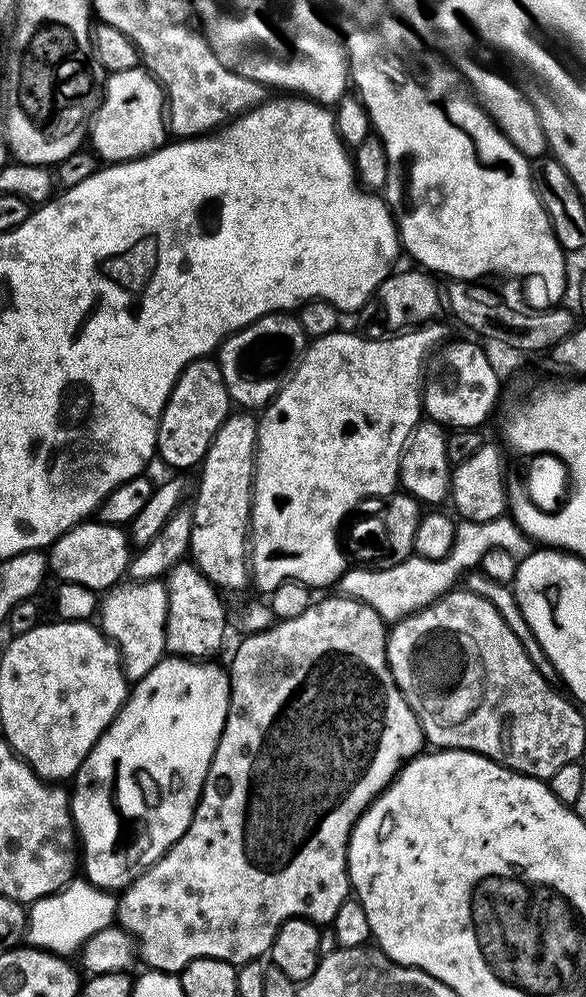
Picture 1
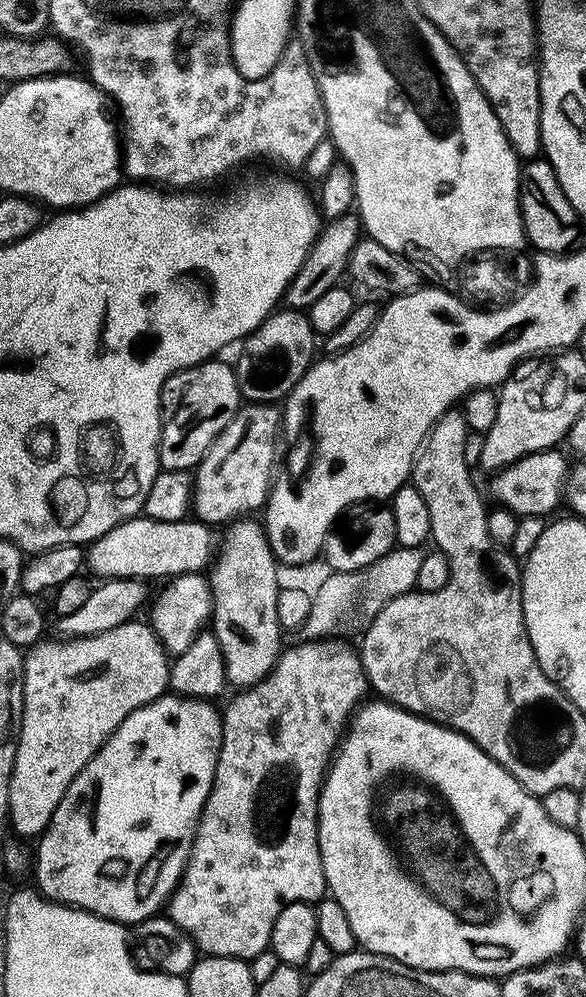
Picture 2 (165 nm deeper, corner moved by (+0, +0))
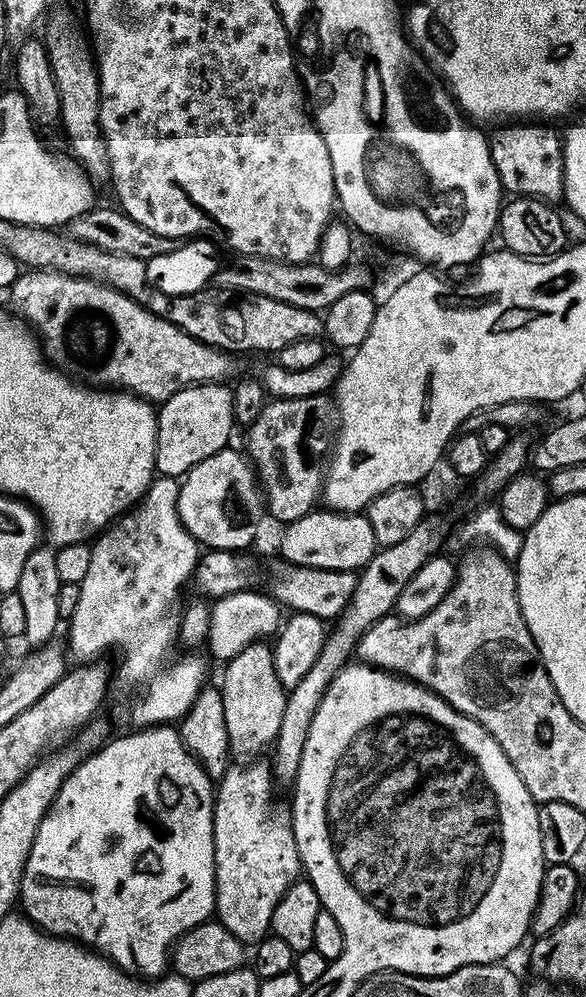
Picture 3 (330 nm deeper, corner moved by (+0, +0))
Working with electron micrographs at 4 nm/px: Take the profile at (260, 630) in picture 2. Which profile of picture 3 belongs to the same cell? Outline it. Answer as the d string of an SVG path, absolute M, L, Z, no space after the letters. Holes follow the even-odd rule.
M267 643L246 646L235 658L223 665L224 681L218 684L222 706L226 713L226 734L231 755L236 758L256 758L263 748L271 749L282 726L288 692L274 674L274 658Z

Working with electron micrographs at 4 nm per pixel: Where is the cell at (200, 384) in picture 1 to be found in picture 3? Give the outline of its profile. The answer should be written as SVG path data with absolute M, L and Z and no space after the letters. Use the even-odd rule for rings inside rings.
M227 383L186 384L156 412L156 472L182 478L202 458L229 447L234 427L233 389Z

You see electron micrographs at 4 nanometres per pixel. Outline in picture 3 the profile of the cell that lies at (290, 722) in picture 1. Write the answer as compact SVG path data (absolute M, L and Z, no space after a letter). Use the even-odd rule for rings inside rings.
M240 762L219 777L214 788L212 825L216 867L232 875L233 935L245 946L269 935L272 915L290 885L302 876L289 809L272 805L274 773L267 763Z

